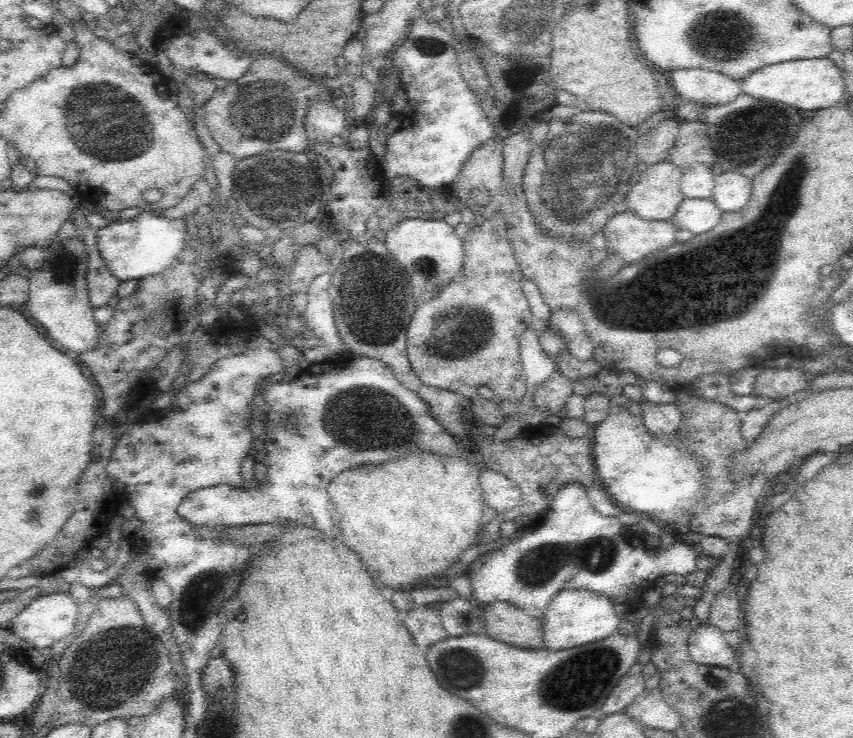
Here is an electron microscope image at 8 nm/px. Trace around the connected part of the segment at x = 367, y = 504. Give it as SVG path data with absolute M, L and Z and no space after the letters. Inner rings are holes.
M462 445L454 454L434 454L433 452L426 452L426 454L412 454L406 458L396 458L394 462L384 462L382 466L362 466L360 470L344 470L342 474L338 474L336 478L332 478L330 485L326 488L326 495L334 504L336 512L338 513L337 526L341 529L341 534L344 534L342 544L348 546L354 552L360 555L360 562L367 571L376 580L379 587L389 586L395 590L406 586L407 584L414 586L429 583L431 577L437 577L442 574L444 570L448 570L466 548L476 545L479 541L478 530L480 530L480 518L482 518L482 510L484 510L485 502L483 499L483 492L480 486L480 474L484 468L484 463L476 453L469 449L468 445Z

